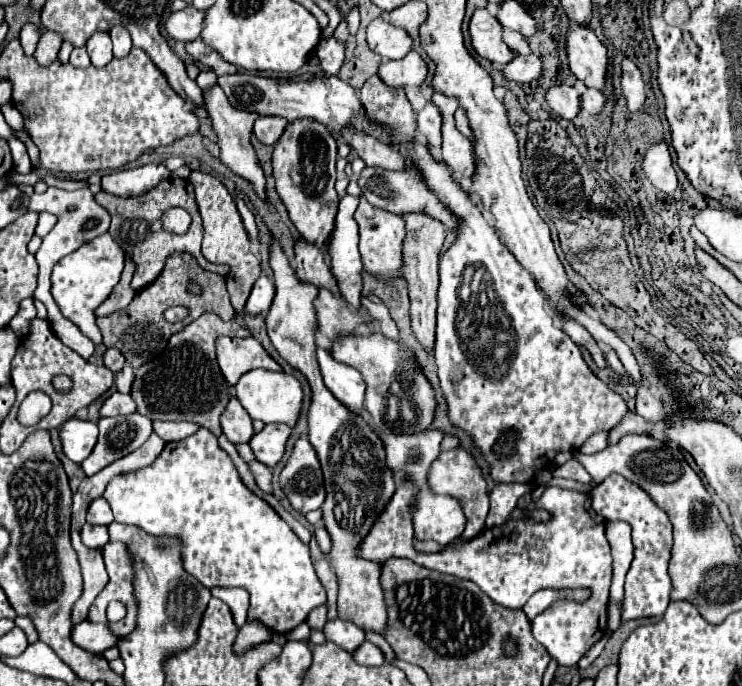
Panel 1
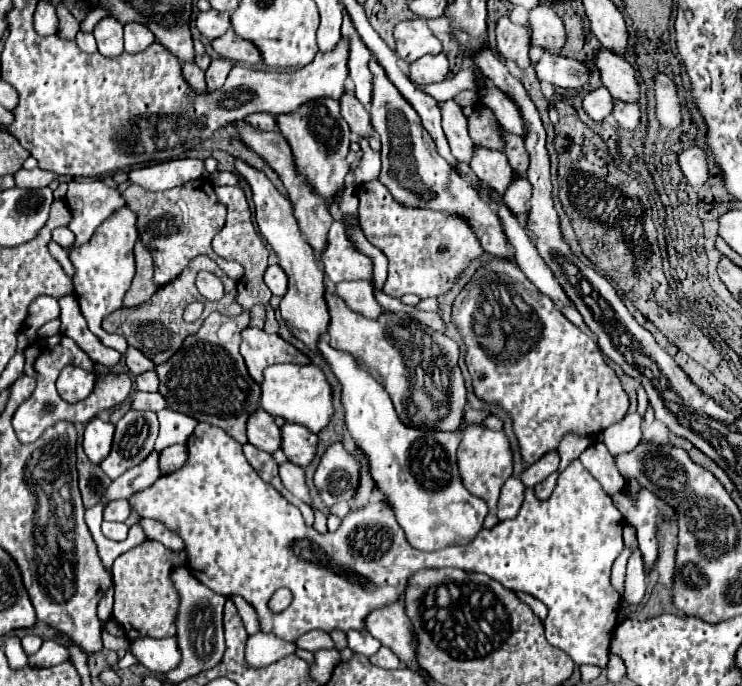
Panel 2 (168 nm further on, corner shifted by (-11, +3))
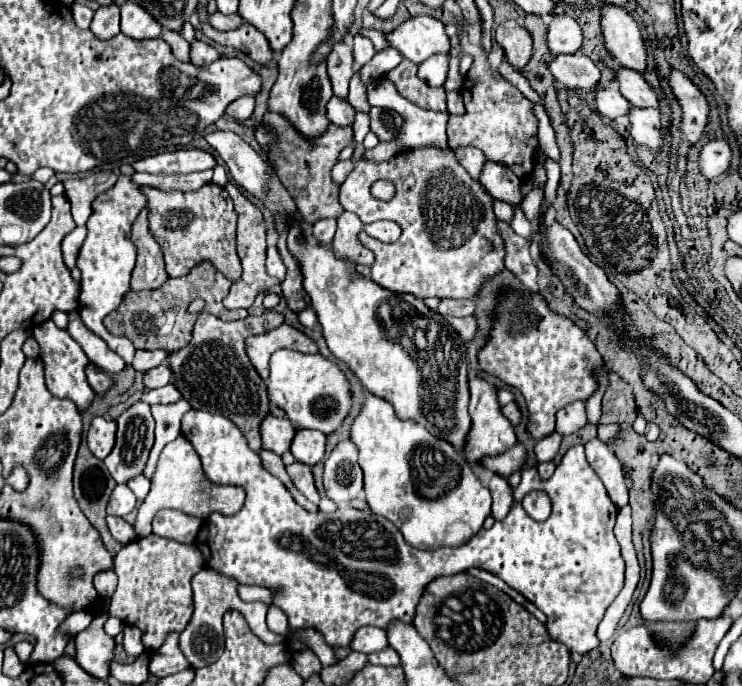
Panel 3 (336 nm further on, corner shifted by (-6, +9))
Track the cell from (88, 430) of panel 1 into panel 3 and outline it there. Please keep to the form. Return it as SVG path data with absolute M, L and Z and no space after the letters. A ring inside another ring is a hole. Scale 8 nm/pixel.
M94 417L88 431L88 447L98 459L106 459L114 447L116 421L110 417Z

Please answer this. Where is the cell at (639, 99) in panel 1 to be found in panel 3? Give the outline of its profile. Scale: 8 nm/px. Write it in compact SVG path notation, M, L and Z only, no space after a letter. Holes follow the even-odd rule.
M680 71L670 73L670 87L682 105L682 135L688 137L690 145L696 145L700 139L706 137L708 113L710 105L700 89Z

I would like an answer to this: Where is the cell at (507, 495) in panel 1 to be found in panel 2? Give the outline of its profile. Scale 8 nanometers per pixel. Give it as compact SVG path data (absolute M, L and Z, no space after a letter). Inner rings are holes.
M509 477L501 489L501 497L499 497L499 505L497 505L497 517L499 521L511 519L519 513L523 497L525 497L525 485L519 477Z

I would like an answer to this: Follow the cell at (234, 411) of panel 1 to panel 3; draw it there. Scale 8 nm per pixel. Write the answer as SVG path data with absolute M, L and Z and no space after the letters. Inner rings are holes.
M268 415L266 421L260 425L260 433L264 449L274 451L276 455L284 455L286 451L290 451L296 427L288 419Z

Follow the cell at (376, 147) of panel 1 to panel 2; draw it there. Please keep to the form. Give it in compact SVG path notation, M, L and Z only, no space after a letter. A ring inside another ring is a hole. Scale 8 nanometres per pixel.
M347 91L347 95L343 95L343 99L341 99L339 105L341 105L343 119L349 123L351 131L355 135L359 135L359 137L371 137L375 133L373 125L371 125L371 119L369 119L369 113L357 101L357 97L355 97L353 91Z

